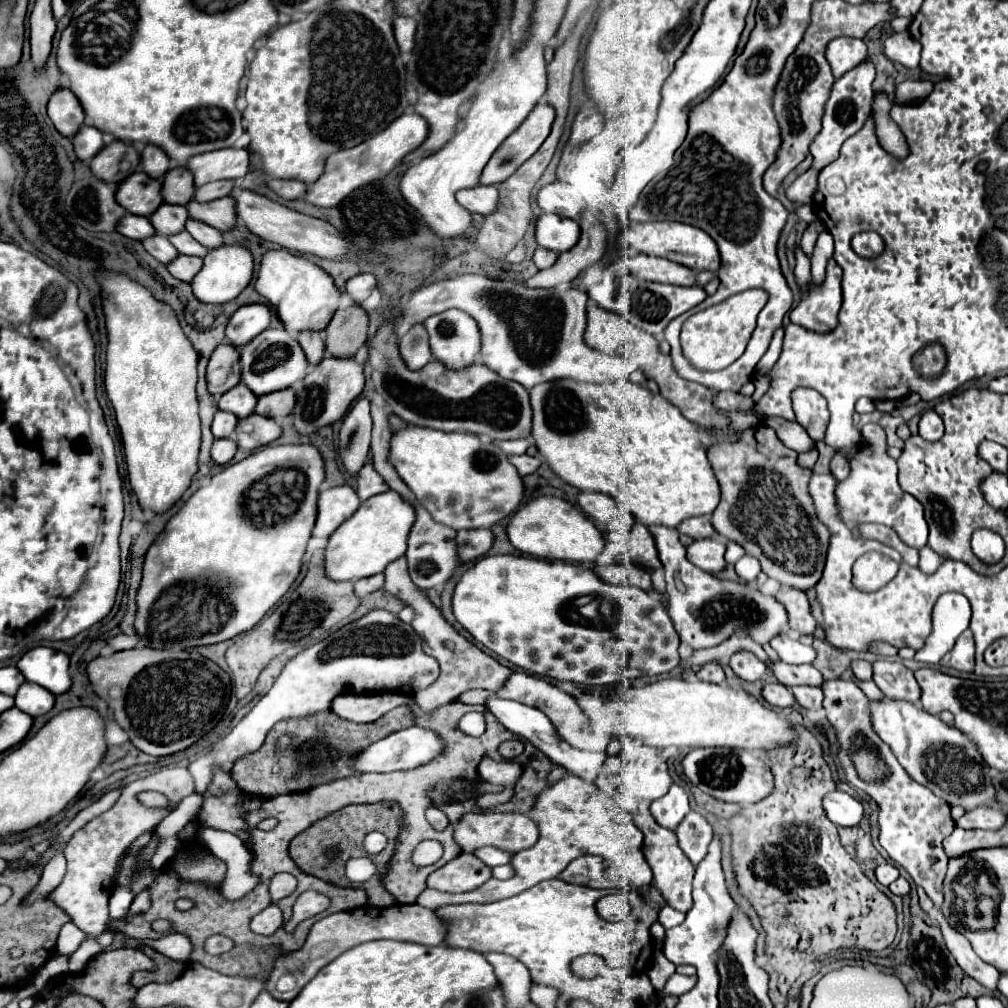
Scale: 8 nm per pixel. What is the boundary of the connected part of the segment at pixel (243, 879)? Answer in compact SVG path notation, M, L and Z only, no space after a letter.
M199 828L197 840L227 864L227 876L219 888L223 898L239 900L241 896L247 896L251 890L255 890L259 876L251 872L251 852L235 834Z

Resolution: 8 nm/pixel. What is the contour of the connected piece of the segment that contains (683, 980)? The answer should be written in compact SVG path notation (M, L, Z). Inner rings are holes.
M673 974L669 978L669 982L665 984L663 988L663 994L675 994L675 996L681 996L683 994L683 986L695 986L697 984L697 976L683 976L683 974Z

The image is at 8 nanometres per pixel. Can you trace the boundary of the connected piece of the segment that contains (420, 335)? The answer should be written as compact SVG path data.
M423 324L413 326L399 340L399 352L409 370L421 370L425 364L429 364L433 360L429 340L427 340L427 330L423 328Z

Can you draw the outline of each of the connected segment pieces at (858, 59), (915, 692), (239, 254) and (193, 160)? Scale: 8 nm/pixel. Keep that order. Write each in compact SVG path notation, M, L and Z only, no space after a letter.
M845 36L839 40L831 40L831 44L827 46L827 60L833 68L835 78L841 78L845 72L869 60L867 44L863 40Z
M889 660L873 662L873 682L891 700L917 702L921 698L921 688L913 672L899 662Z
M219 246L203 258L203 268L191 280L193 294L205 304L225 304L239 296L239 292L251 282L253 278L253 256L243 246Z
M223 148L191 156L187 168L195 176L195 186L215 180L239 180L249 170L249 152L241 148Z

